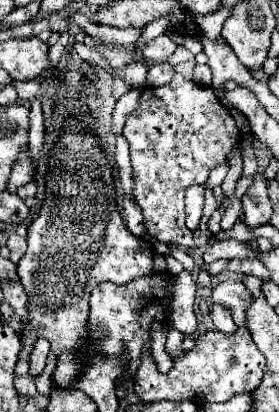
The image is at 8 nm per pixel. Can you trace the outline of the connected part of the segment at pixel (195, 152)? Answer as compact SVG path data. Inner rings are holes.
M174 75L174 79L172 79L170 83L166 83L166 85L162 85L162 87L146 87L146 89L144 89L144 95L142 95L142 99L140 99L140 105L138 105L136 111L132 111L132 113L128 115L128 119L126 119L126 125L124 125L124 137L126 137L128 143L130 143L130 161L132 161L132 175L134 175L134 199L136 199L136 203L138 203L138 207L142 209L142 215L144 215L144 227L146 227L146 231L148 231L148 241L152 241L152 243L154 243L154 241L172 243L172 245L178 245L178 247L184 247L184 249L194 249L194 247L210 245L214 235L210 233L210 229L208 229L206 223L208 223L208 217L212 215L212 211L218 207L218 201L214 199L212 189L206 187L206 181L208 181L210 171L212 171L216 165L224 163L226 157L228 157L228 153L230 153L230 151L240 143L240 139L242 139L242 133L240 133L236 121L232 119L230 111L218 101L218 97L216 97L216 93L212 91L212 87L198 85L198 83L194 83L194 81L190 81L190 79L182 77L182 75ZM190 185L204 185L204 187L206 187L206 191L204 191L204 209L202 209L200 225L198 225L198 229L194 229L194 231L190 231L190 229L186 227L186 213L184 213L184 191L186 191Z

